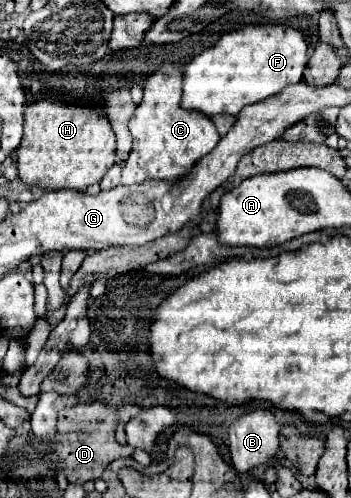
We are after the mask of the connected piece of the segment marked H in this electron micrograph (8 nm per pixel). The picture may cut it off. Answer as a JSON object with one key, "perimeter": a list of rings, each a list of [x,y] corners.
{"perimeter":[[[43,100],[31,106],[25,106],[25,136],[17,150],[17,174],[21,182],[29,186],[39,186],[43,190],[77,190],[85,192],[91,184],[97,184],[109,166],[115,164],[115,134],[109,124],[109,118],[99,108],[87,106],[69,106],[59,100]]]}

